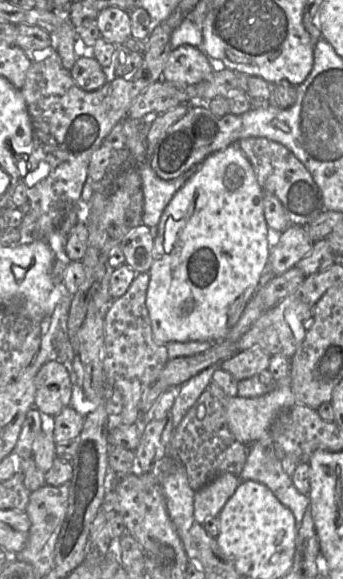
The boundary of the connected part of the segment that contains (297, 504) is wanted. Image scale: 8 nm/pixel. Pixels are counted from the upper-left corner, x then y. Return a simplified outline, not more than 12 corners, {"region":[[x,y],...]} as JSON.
{"region":[[270,432],[247,446],[239,479],[267,486],[298,530],[309,497],[275,455]]}

